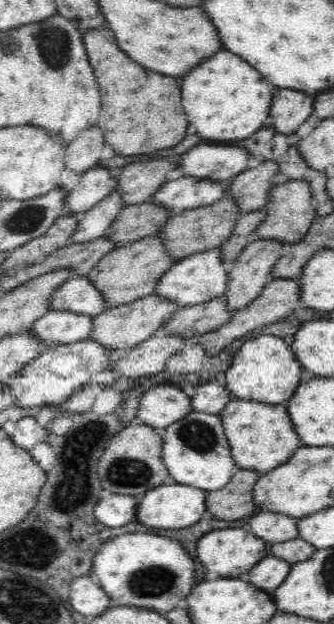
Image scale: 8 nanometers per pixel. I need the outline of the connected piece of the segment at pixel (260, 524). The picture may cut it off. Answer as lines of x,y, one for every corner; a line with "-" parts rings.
272,511
259,512
249,520
251,533
266,542
281,543
298,537
296,518

